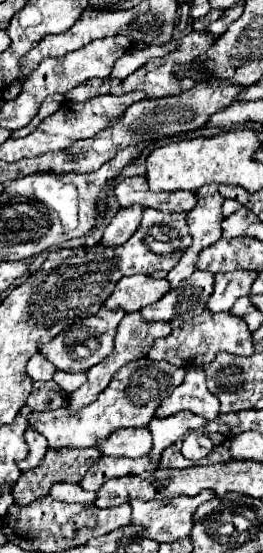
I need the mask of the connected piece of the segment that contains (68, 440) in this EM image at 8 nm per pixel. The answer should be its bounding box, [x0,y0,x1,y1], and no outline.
[30,357,184,449]

